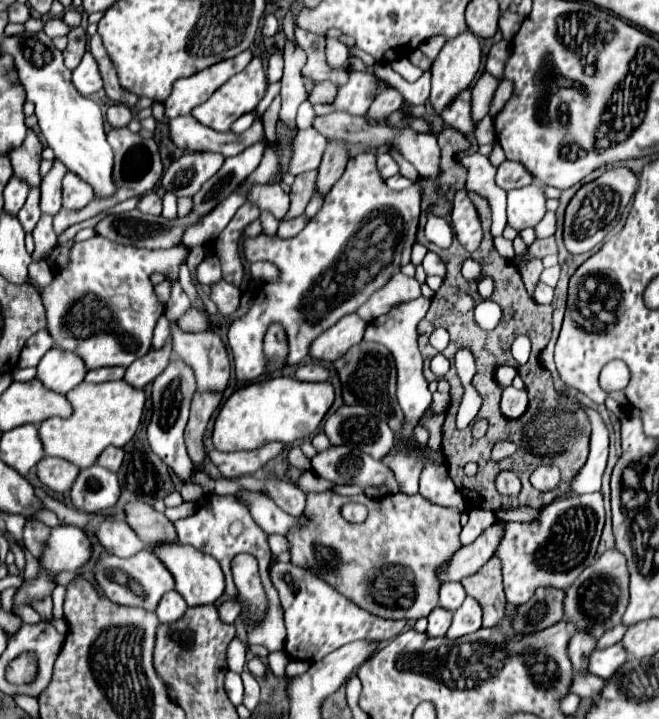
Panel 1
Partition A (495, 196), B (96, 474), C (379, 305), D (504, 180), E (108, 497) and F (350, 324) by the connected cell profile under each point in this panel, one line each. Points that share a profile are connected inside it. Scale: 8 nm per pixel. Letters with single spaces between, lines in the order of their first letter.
A
B E
C
D
F

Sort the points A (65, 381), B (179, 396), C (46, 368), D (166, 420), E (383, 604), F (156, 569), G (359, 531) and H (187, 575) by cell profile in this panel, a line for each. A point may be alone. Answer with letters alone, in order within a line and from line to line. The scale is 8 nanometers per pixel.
A C
B D
E G
F
H

